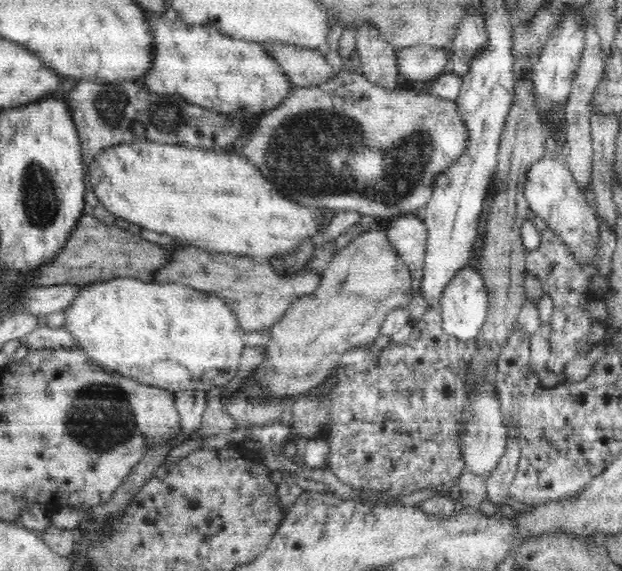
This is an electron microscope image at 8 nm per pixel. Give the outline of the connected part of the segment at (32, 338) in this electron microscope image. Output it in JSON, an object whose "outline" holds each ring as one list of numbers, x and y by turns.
{"outline":[[65,324,58,328,38,327,22,336,19,341,25,345,28,350,38,350,40,348,76,348,77,341,73,335,66,329]]}

